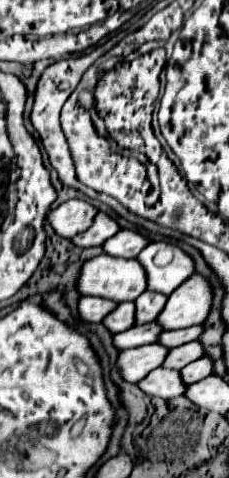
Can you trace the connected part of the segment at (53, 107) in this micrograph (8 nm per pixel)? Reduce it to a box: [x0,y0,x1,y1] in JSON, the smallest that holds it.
[31,30,129,211]

